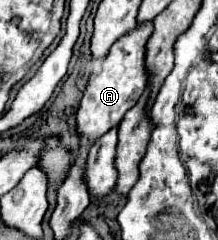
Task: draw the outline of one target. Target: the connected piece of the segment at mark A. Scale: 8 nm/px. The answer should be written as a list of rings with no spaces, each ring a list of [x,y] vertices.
[[[152,24],[142,26],[142,30],[138,30],[138,26],[136,26],[132,30],[132,34],[126,34],[126,38],[120,38],[110,48],[110,54],[104,58],[100,74],[88,82],[84,98],[76,112],[76,132],[88,144],[94,144],[108,130],[116,128],[120,124],[120,120],[124,118],[124,114],[142,96],[142,92],[146,88],[144,56],[146,56],[146,38],[150,36],[150,30],[152,30]]]

